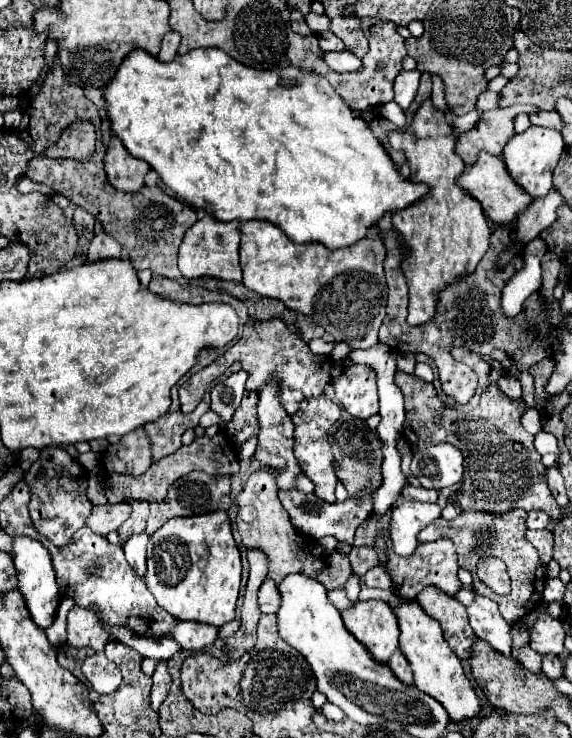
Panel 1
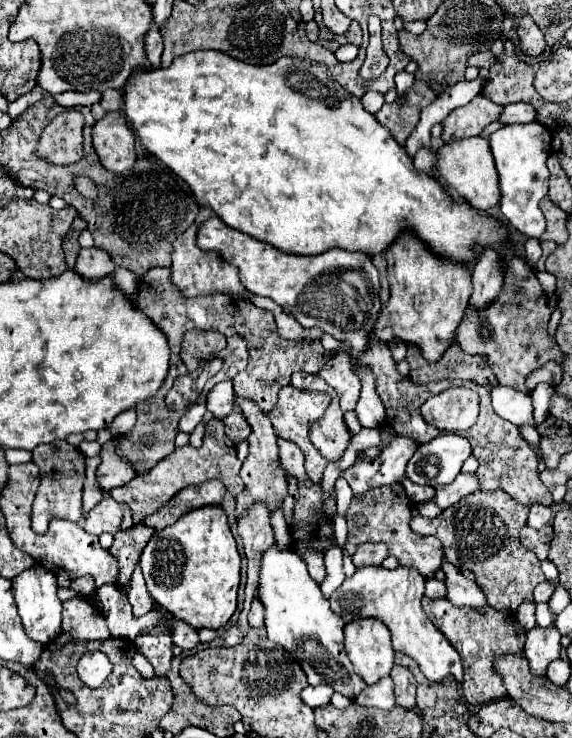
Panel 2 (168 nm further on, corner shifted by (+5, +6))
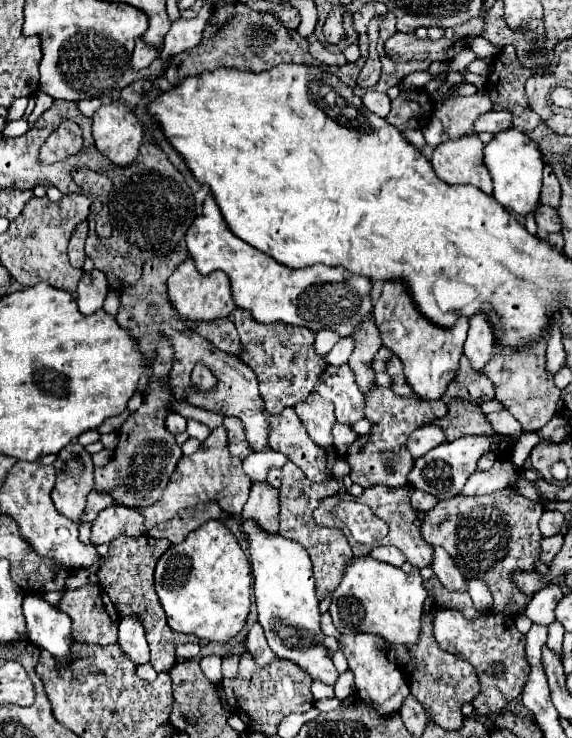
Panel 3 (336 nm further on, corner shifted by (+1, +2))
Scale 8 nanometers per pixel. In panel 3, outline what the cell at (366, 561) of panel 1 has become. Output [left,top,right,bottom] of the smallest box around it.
[370,546,406,566]

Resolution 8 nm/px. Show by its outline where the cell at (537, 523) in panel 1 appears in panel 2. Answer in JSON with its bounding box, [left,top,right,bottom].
[528,504,552,528]

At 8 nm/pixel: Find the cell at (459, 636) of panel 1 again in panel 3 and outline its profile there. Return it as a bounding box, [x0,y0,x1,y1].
[434,610,528,716]

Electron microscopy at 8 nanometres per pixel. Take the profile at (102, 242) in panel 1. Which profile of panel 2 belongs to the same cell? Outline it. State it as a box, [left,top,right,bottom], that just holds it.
[74,246,116,280]

